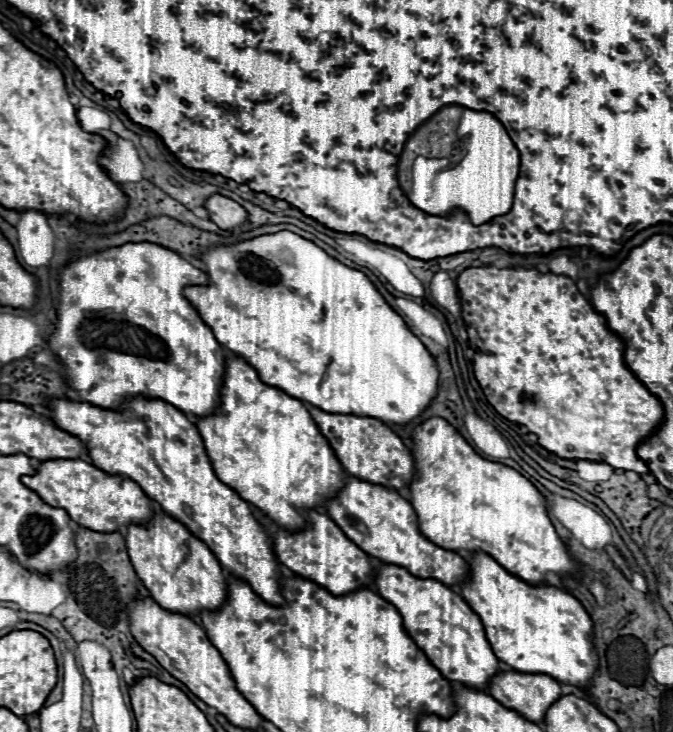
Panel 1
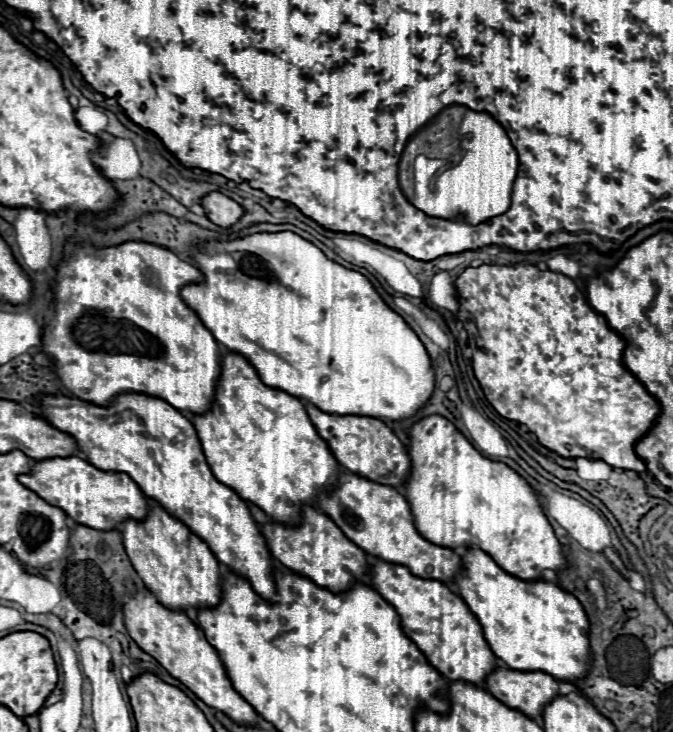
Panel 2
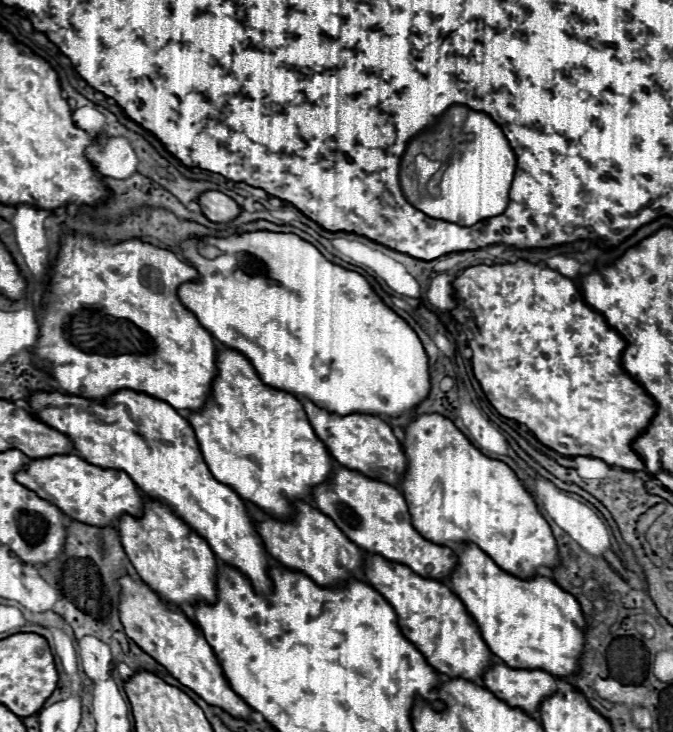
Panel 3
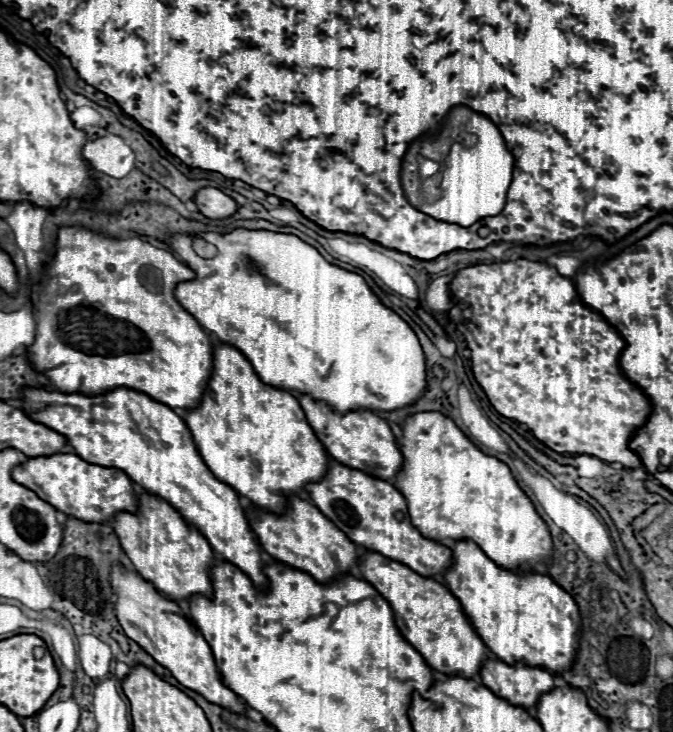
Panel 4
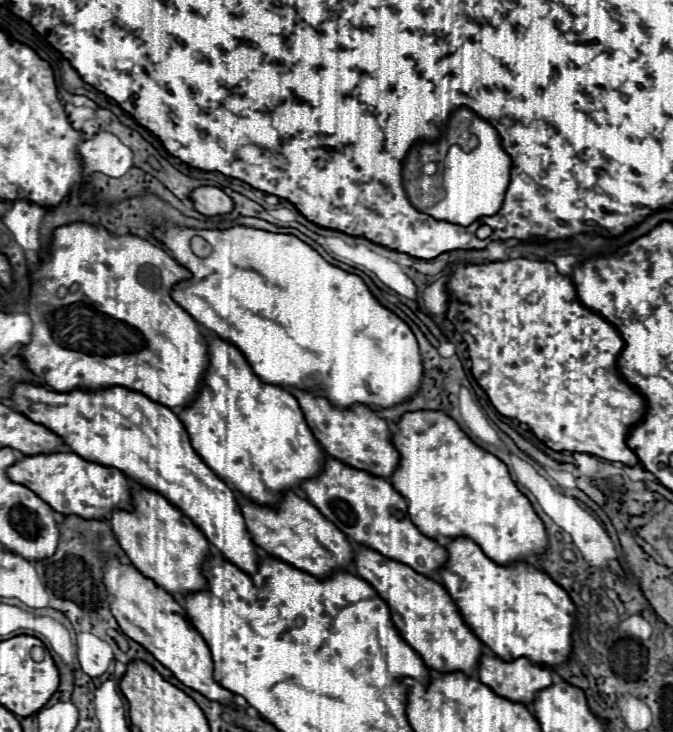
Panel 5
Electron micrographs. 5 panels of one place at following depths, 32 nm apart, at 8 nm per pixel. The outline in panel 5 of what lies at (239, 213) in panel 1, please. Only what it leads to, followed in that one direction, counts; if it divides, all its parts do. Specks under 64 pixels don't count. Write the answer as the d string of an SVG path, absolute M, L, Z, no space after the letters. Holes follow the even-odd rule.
M214 186L196 188L192 192L192 202L204 216L224 216L234 210L234 200Z

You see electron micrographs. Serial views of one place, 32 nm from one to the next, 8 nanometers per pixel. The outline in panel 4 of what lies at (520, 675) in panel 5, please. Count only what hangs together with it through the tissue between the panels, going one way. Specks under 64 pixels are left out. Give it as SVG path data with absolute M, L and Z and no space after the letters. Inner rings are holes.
M486 660L480 678L482 684L498 698L504 698L506 702L526 710L536 706L540 696L556 686L554 676L542 668L530 668L524 664L508 666L496 660Z

